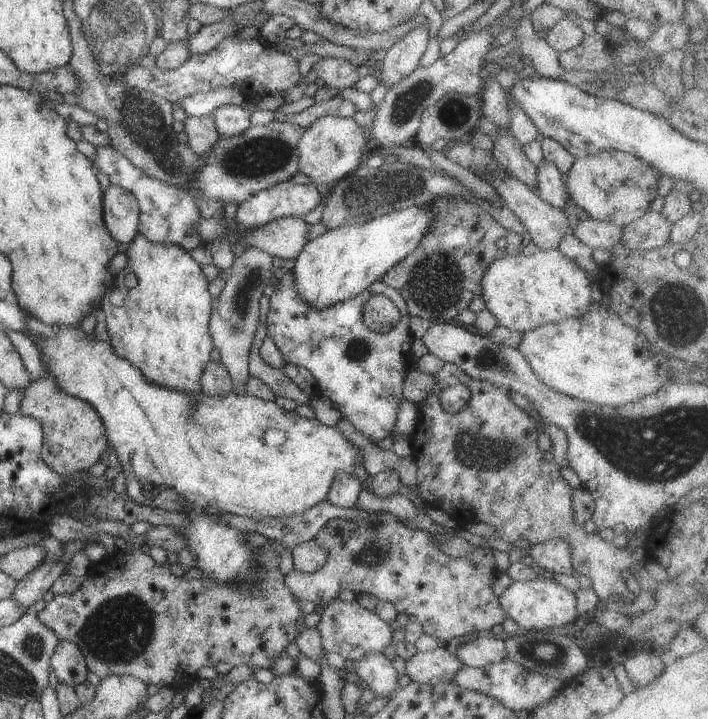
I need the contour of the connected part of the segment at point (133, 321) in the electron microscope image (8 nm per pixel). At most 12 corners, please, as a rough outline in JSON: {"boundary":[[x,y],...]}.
{"boundary":[[130,242],[102,298],[112,350],[202,392],[208,280],[189,251]]}

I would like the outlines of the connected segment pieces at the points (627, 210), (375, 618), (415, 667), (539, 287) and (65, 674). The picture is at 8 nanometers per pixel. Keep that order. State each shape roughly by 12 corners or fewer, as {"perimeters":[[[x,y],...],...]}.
{"perimeters":[[[628,152],[576,158],[573,206],[623,227],[658,196],[654,167]],[[340,599],[340,620],[320,619],[327,653],[364,660],[396,633],[357,599]],[[444,645],[406,660],[414,682],[450,683],[462,666]],[[558,249],[502,256],[482,276],[498,327],[588,312],[597,276]],[[61,641],[51,656],[51,670],[62,684],[86,681],[84,653]]]}

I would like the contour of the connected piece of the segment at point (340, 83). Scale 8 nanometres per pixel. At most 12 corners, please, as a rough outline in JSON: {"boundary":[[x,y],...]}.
{"boundary":[[319,57],[311,70],[332,88],[354,87],[364,72],[349,60]]}

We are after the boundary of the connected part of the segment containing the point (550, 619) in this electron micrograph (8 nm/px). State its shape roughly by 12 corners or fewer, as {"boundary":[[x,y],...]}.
{"boundary":[[553,578],[513,581],[500,606],[521,631],[565,631],[576,594]]}

